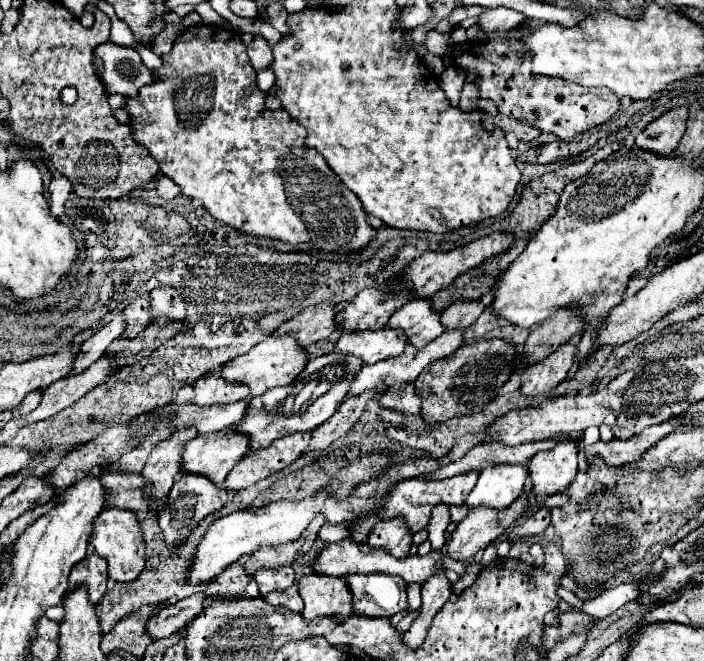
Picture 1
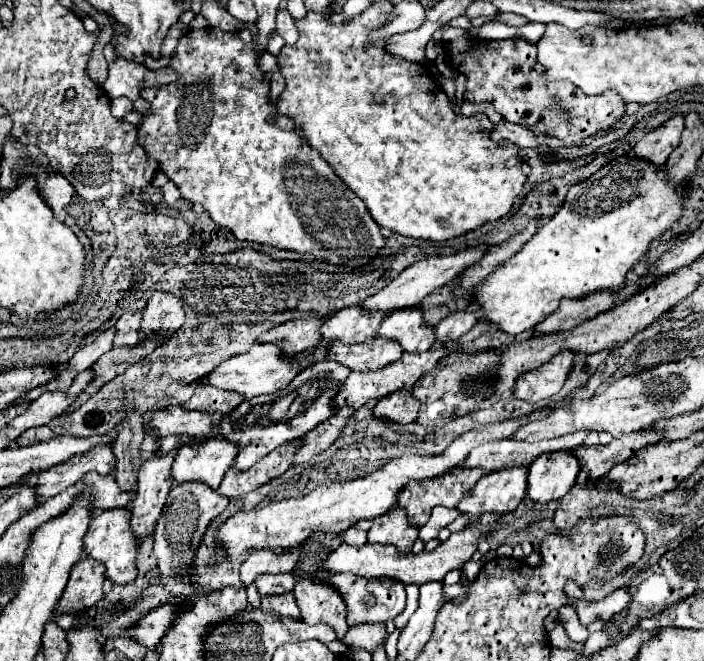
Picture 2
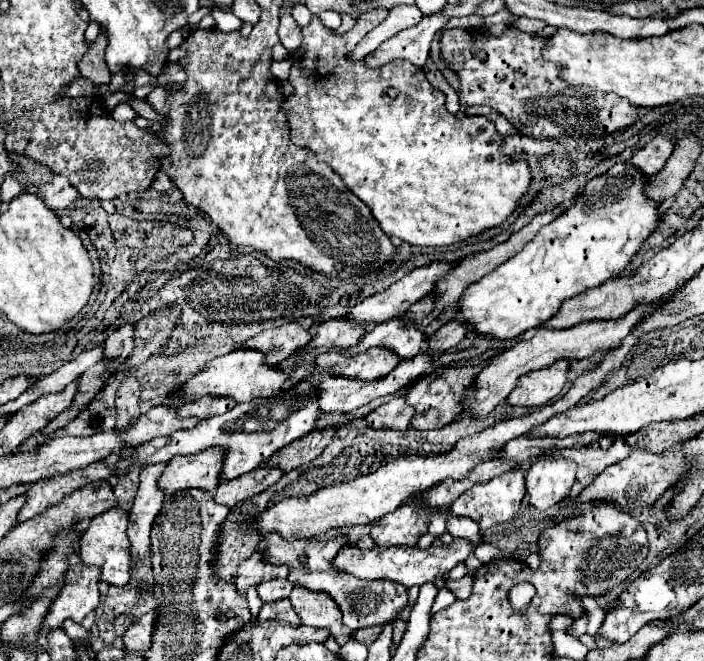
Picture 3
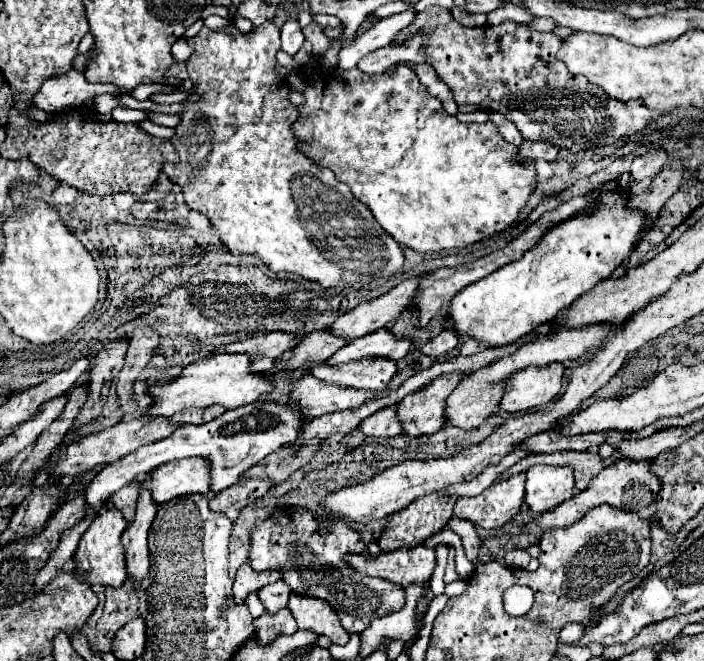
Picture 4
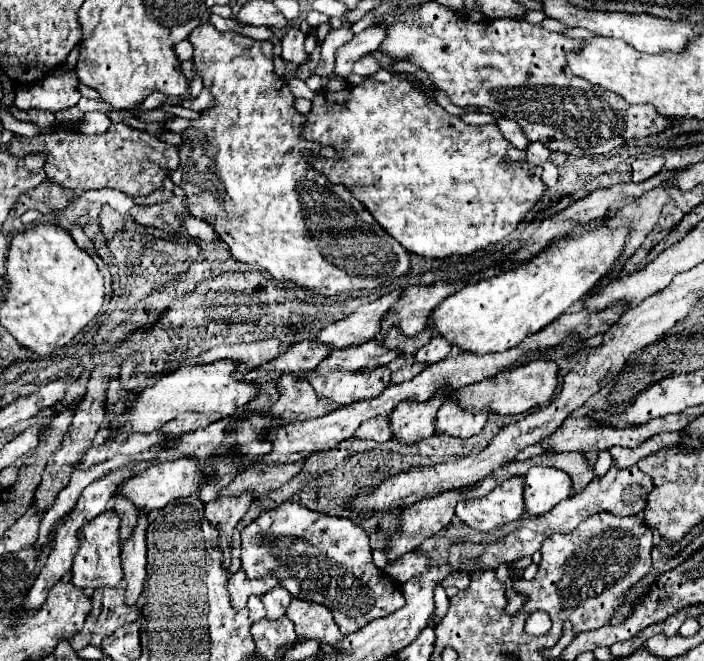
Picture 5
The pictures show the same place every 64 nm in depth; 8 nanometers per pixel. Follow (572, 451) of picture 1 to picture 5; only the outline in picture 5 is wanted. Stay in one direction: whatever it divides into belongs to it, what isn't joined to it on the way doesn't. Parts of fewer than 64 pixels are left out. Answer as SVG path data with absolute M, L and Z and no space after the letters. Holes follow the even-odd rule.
M532 466L524 476L526 512L540 516L550 512L558 502L572 496L572 482L566 472L548 466Z

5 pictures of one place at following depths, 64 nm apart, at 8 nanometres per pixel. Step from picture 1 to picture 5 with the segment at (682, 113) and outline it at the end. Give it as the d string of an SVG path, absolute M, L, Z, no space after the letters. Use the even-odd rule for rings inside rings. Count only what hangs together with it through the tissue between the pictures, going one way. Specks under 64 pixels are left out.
M654 156L648 160L634 160L632 162L632 182L644 182L652 176L656 176L664 168L664 158Z

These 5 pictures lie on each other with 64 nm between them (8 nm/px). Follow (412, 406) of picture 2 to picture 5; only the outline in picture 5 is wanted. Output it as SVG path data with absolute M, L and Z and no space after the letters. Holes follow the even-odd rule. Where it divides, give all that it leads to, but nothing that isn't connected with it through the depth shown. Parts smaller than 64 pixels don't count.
M376 416L376 420L366 420L356 430L354 438L372 438L376 442L386 442L392 438L392 426L388 424L388 416Z

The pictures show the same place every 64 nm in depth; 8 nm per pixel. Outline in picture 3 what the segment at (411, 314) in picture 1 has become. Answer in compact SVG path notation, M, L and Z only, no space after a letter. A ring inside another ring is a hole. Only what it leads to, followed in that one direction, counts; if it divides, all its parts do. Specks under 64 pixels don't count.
M402 318L390 320L388 324L376 324L366 332L366 336L344 354L358 354L372 346L386 346L394 350L400 358L412 358L420 352L426 352L428 336L420 332L412 322L404 322Z

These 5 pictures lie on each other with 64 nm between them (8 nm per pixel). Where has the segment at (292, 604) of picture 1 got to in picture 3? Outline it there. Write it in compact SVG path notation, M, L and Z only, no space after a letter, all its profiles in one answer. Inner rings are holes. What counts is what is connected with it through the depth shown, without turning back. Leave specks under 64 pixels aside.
M278 600L276 604L262 604L262 610L260 610L258 618L260 620L274 618L274 620L282 620L282 622L288 622L288 624L294 624L294 626L300 624L298 616L294 614L294 608L292 608L290 600Z

